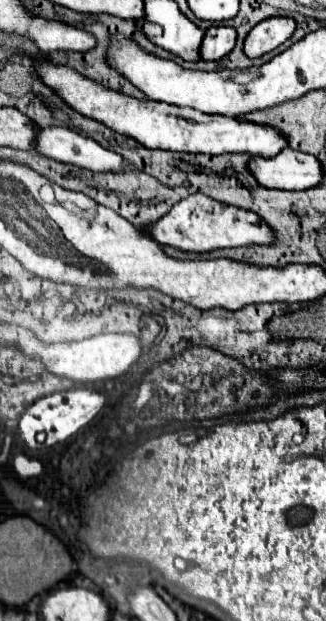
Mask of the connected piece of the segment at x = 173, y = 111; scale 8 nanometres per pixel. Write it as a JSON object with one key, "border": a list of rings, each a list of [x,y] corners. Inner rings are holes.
{"border":[[[49,63],[39,65],[39,77],[45,85],[53,87],[63,101],[77,109],[85,117],[93,117],[103,125],[115,129],[117,133],[135,137],[141,145],[149,149],[165,149],[165,151],[187,151],[187,153],[247,153],[259,157],[275,157],[289,141],[275,127],[259,125],[251,121],[239,121],[225,115],[203,115],[193,109],[177,109],[177,105],[161,103],[161,101],[139,101],[133,97],[125,97],[121,93],[113,93],[87,77],[81,77],[77,71],[69,67],[55,67]]]}

